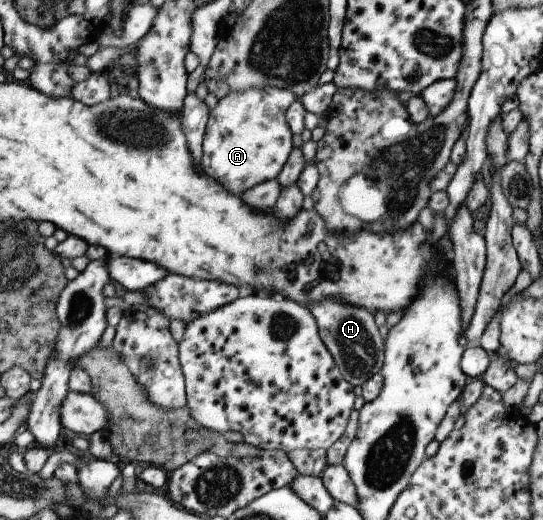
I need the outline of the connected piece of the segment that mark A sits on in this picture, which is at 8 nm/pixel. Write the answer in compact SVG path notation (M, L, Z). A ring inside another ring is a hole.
M265 86L263 89L244 89L220 97L207 116L199 160L201 171L220 182L232 194L242 194L260 182L277 177L291 153L293 139L285 119L285 112L295 100L299 99L292 91L273 86Z

